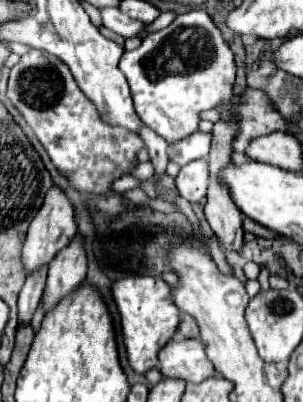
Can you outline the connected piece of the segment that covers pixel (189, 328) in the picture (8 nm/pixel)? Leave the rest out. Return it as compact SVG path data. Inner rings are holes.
M182 314L182 322L178 326L178 336L182 336L182 338L196 338L198 332L200 332L198 330L198 322L194 322L192 316Z

